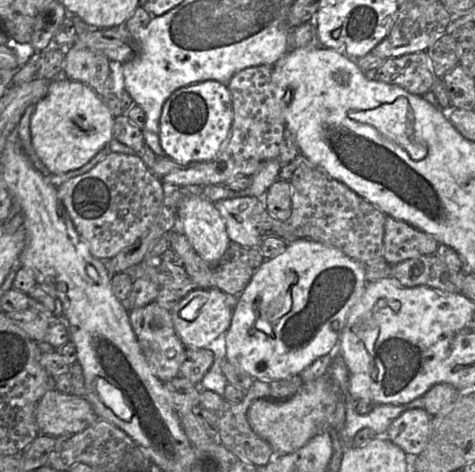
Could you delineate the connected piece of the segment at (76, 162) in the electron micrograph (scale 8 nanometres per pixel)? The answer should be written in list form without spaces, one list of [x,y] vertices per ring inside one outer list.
[[[62,74],[52,80],[46,96],[36,103],[30,122],[32,144],[51,173],[66,173],[88,163],[113,139],[114,119],[103,99],[90,86]]]

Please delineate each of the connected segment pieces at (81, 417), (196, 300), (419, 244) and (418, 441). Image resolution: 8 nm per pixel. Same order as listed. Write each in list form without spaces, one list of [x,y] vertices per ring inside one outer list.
[[[55,387],[43,395],[36,409],[39,434],[55,438],[79,433],[97,420],[85,396],[64,394]]]
[[[216,287],[197,288],[184,296],[179,303],[171,310],[175,331],[186,348],[208,348],[213,341],[223,337],[232,322],[232,315],[235,301],[238,296],[224,293]]]
[[[386,217],[383,259],[389,265],[424,255],[434,255],[438,246],[439,242],[434,237],[405,221]]]
[[[412,408],[399,415],[384,436],[407,455],[420,454],[428,442],[432,417],[424,408]]]

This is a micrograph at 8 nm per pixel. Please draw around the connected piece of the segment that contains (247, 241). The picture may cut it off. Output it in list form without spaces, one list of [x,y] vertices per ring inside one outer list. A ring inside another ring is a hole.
[[[236,196],[218,200],[215,206],[222,216],[232,244],[257,248],[263,240],[258,230],[259,216],[265,210],[264,198]]]

